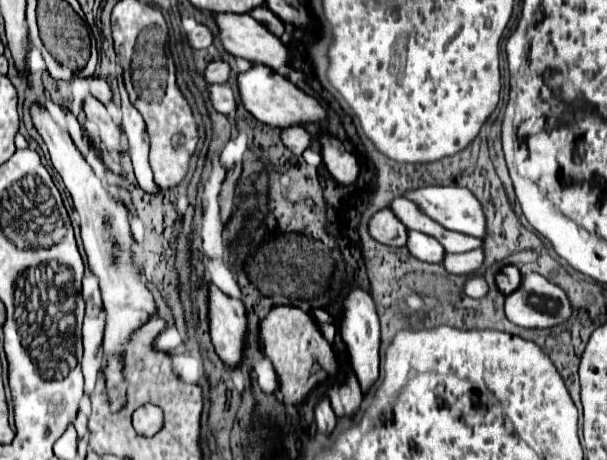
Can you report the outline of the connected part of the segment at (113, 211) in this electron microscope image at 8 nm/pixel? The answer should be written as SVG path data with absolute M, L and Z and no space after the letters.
M46 107L42 109L30 109L32 125L44 139L50 161L54 169L60 173L66 189L70 191L74 199L74 209L80 215L80 229L82 229L82 241L88 255L88 263L92 273L100 279L102 289L102 307L106 309L106 329L104 329L104 363L102 371L106 373L106 389L110 395L110 403L120 409L122 397L124 397L124 379L122 379L122 351L126 349L128 337L134 329L138 329L142 323L150 319L150 315L156 311L154 297L146 289L142 281L138 281L138 275L130 261L130 223L124 215L124 211L110 201L102 181L96 177L92 167L86 163L84 155L76 149L70 135L60 129L60 125L50 117Z

